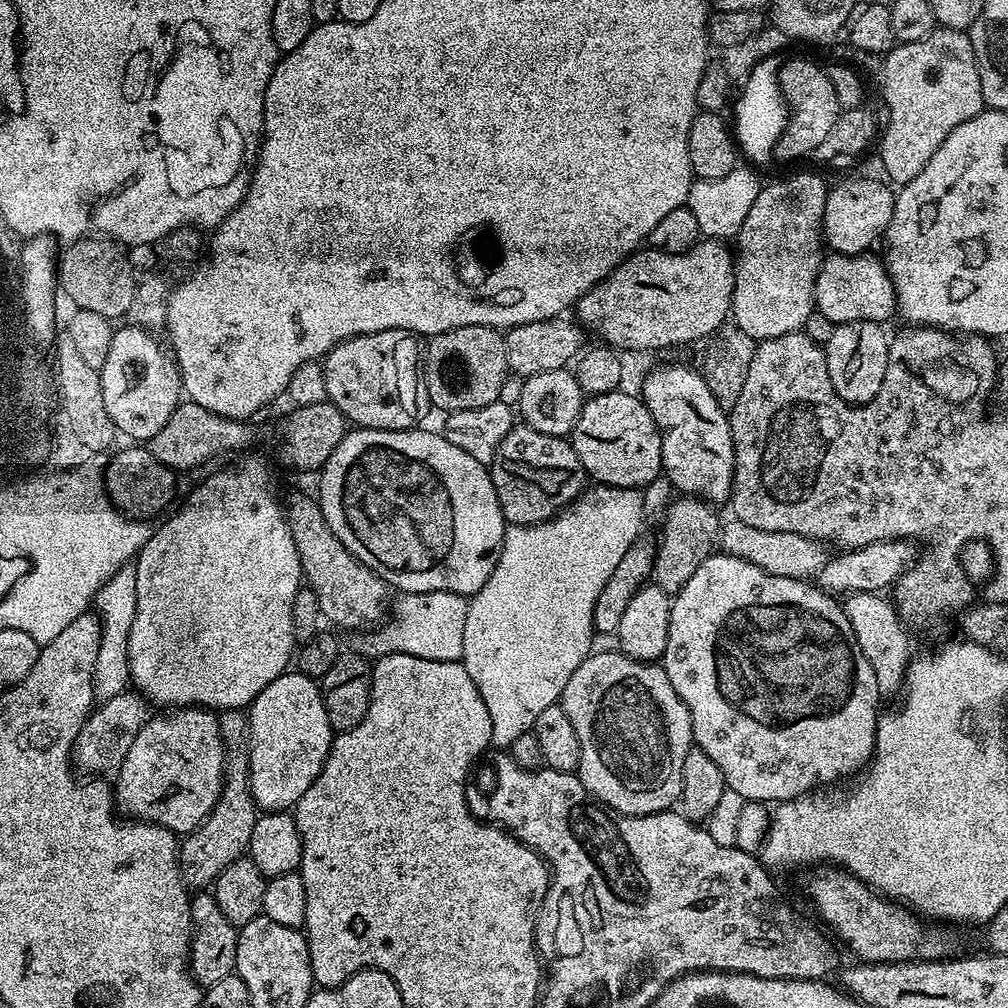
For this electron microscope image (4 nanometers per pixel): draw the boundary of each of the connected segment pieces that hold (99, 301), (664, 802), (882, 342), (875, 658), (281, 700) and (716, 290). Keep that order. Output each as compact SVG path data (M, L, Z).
M99 234L73 240L58 256L58 288L79 310L91 310L113 322L119 316L128 316L136 294L136 272L130 266L125 245Z
M613 650L613 652L593 651L584 659L582 666L578 666L578 670L574 670L574 674L570 674L570 682L566 682L566 690L561 694L558 702L566 710L566 718L570 718L570 726L574 726L574 734L578 734L578 746L582 746L578 769L582 786L586 786L588 793L595 800L600 801L605 808L612 808L627 816L649 816L655 812L669 811L675 805L672 803L675 800L677 803L681 799L682 762L686 762L686 754L694 746L690 710L684 705L682 698L678 698L678 690L674 690L674 686L670 686L670 678L666 678L666 670L659 663L635 660L619 650Z
M859 320L837 324L830 342L822 345L826 358L826 370L830 374L830 382L834 390L847 404L857 406L868 404L882 390L882 378L886 378L886 362L888 361L889 333L884 333L885 325L875 320Z
M854 592L845 599L848 601L843 601L842 604L846 618L851 622L858 638L858 646L862 646L862 654L866 654L870 666L874 669L881 697L884 698L894 695L895 692L897 695L903 689L904 675L908 672L908 665L914 656L912 644L908 641L909 629L905 621L901 620L895 603L886 597L887 595L875 592Z
M289 670L274 678L246 709L248 713L248 765L250 794L257 809L288 812L310 790L322 770L334 735L326 718L324 693L313 677Z
M704 238L682 254L659 252L651 246L637 250L627 256L605 280L582 294L574 306L575 319L589 333L597 332L607 347L625 353L656 352L659 348L676 348L679 344L692 344L695 340L707 341L719 331L732 311L734 256L731 251L728 253L728 246L723 240Z

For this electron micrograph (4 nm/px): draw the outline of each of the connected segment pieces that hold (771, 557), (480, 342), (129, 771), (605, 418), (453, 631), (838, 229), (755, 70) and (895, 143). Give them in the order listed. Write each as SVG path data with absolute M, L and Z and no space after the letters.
M735 518L729 521L729 524L727 521L720 529L719 547L729 556L737 556L766 570L766 574L808 582L819 575L822 566L826 566L830 559L829 549L823 540L806 538L802 534L790 534L782 530L758 530L758 526L746 526L746 522Z
M462 326L443 332L427 341L422 356L422 375L428 387L428 402L433 409L441 408L444 414L458 410L474 410L478 406L490 406L502 394L502 382L509 376L506 362L504 332L486 326Z
M172 708L161 716L153 715L138 730L126 758L115 769L114 804L121 813L141 822L161 824L177 834L196 831L196 827L211 814L220 800L224 785L224 743L220 737L220 718L206 708Z
M624 391L588 396L578 414L570 443L578 454L585 473L591 479L593 476L596 484L644 490L662 472L660 431L643 399Z
M406 592L400 599L404 600L397 602L396 617L392 621L389 619L387 622L381 623L375 630L363 633L364 641L358 645L361 656L379 658L391 652L405 652L414 654L418 658L463 661L462 630L466 630L466 610L468 609L468 600L465 597L453 592Z
M883 179L880 180L844 180L841 184L833 183L829 187L824 214L823 243L833 253L857 256L860 252L868 252L871 244L875 240L877 243L883 237L884 229L888 227L894 214L896 198L893 189Z
M768 56L758 61L749 72L736 104L734 136L739 151L753 165L764 164L775 157L776 142L787 124L789 111L780 90L780 68L783 61L782 56Z
M938 26L918 42L897 43L883 60L888 129L878 140L880 164L893 185L903 186L922 174L922 166L934 158L934 150L946 142L954 126L985 111L982 78L978 78L974 46L967 31L959 28Z

